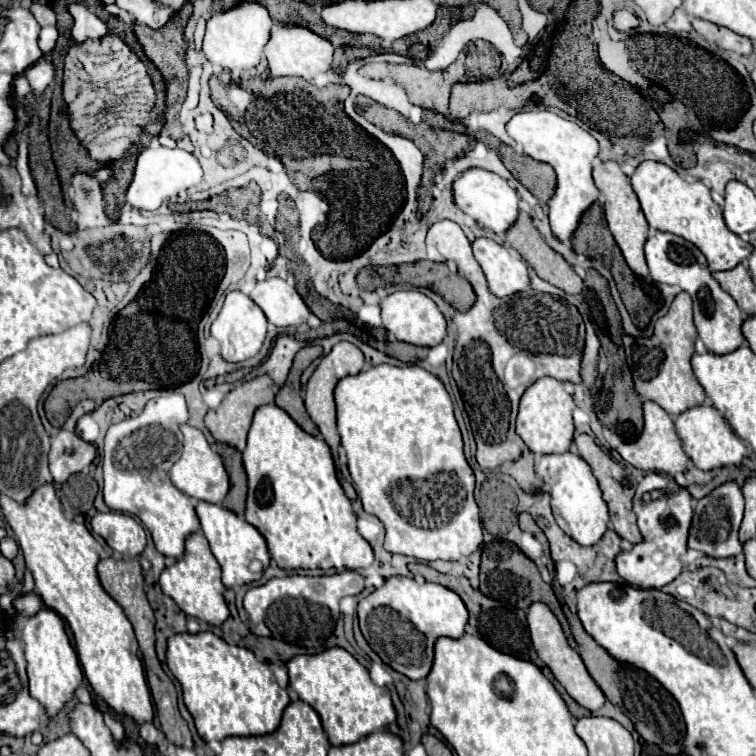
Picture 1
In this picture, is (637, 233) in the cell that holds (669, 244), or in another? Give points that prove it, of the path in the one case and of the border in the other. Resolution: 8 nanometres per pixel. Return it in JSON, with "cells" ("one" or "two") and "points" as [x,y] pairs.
{"cells":"two","points":[[650,233],[644,247],[645,258],[649,267],[650,278]]}

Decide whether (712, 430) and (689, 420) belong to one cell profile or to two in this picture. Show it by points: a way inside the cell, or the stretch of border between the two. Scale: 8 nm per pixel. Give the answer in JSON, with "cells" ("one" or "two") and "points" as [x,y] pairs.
{"cells":"one","points":[[698,427]]}

